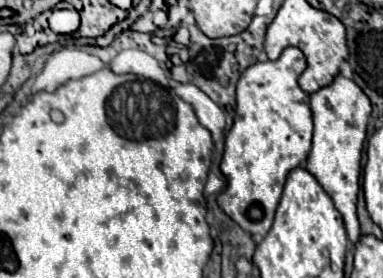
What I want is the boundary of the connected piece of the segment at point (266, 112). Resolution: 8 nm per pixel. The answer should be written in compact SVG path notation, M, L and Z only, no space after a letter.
M288 46L278 60L254 62L248 66L236 84L234 124L226 134L220 162L226 188L218 194L218 206L250 234L268 234L288 172L302 166L310 152L310 94L298 86L298 76L304 70L304 54Z

